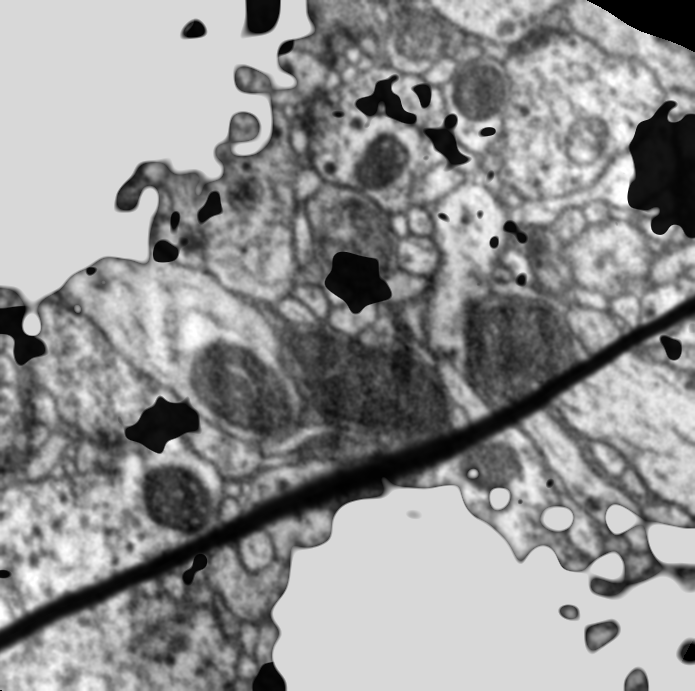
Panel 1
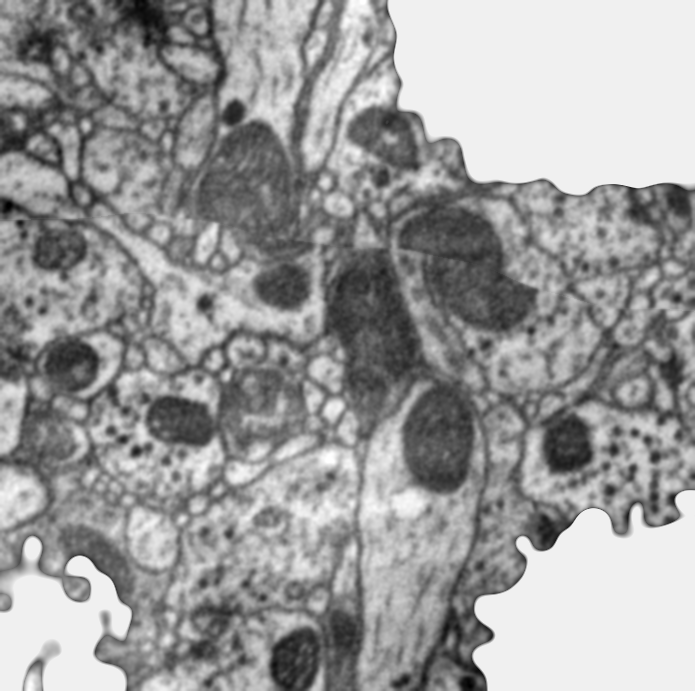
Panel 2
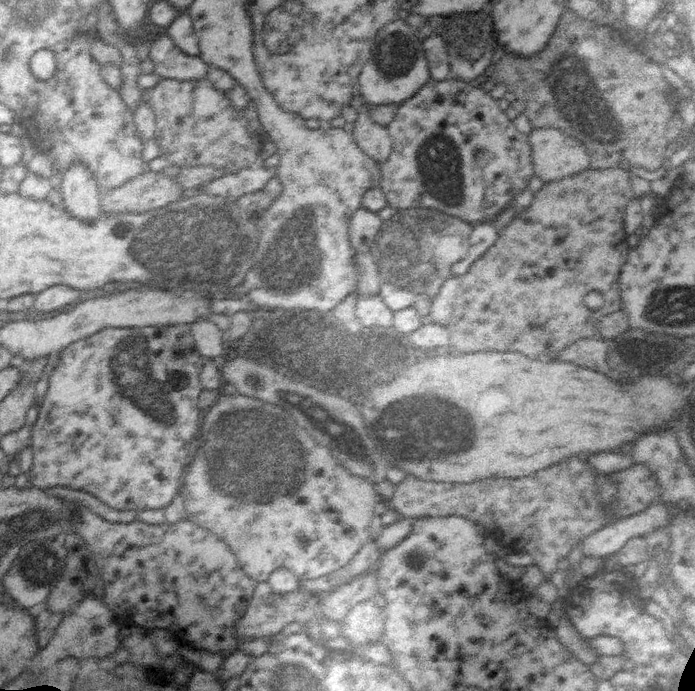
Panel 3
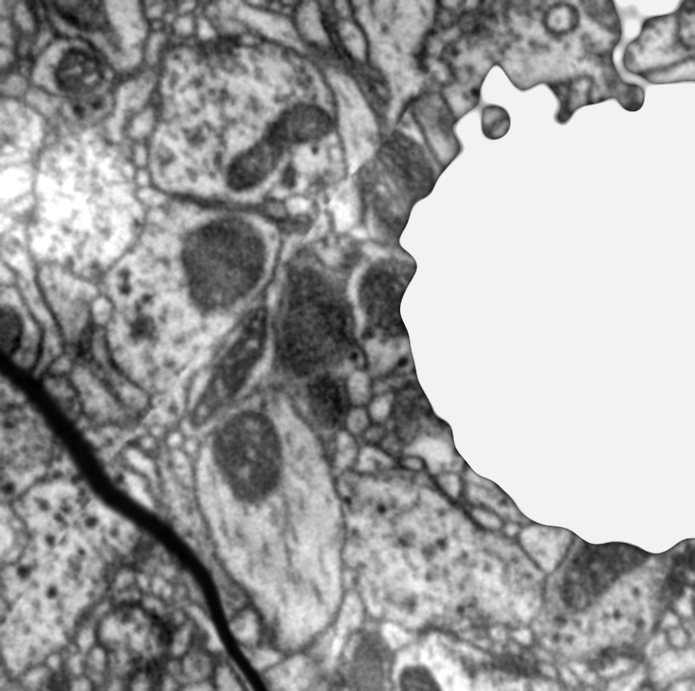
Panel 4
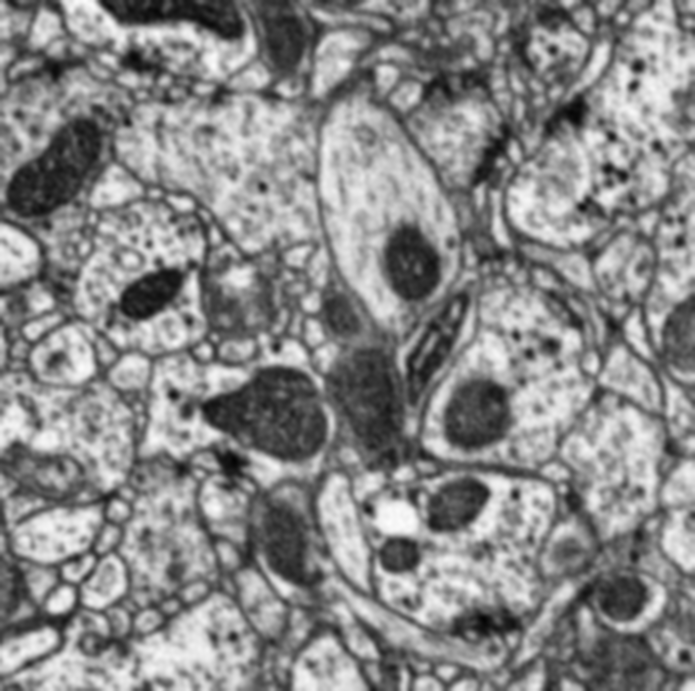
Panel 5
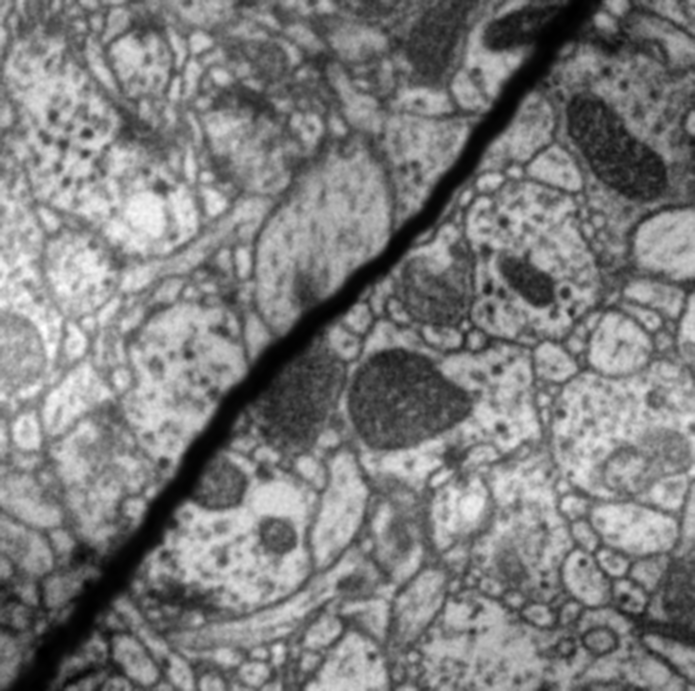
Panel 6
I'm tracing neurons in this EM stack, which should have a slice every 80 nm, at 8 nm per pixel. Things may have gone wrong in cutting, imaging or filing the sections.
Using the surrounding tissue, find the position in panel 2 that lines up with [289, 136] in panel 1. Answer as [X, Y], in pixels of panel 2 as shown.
[200, 509]

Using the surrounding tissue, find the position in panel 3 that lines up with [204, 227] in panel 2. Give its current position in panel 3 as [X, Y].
[243, 172]

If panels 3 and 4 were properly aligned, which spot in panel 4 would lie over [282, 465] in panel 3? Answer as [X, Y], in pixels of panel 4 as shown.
[216, 294]

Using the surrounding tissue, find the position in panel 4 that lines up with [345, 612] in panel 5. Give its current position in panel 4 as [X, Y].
[368, 69]

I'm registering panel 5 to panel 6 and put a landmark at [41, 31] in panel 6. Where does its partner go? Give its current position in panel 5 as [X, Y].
[658, 27]

